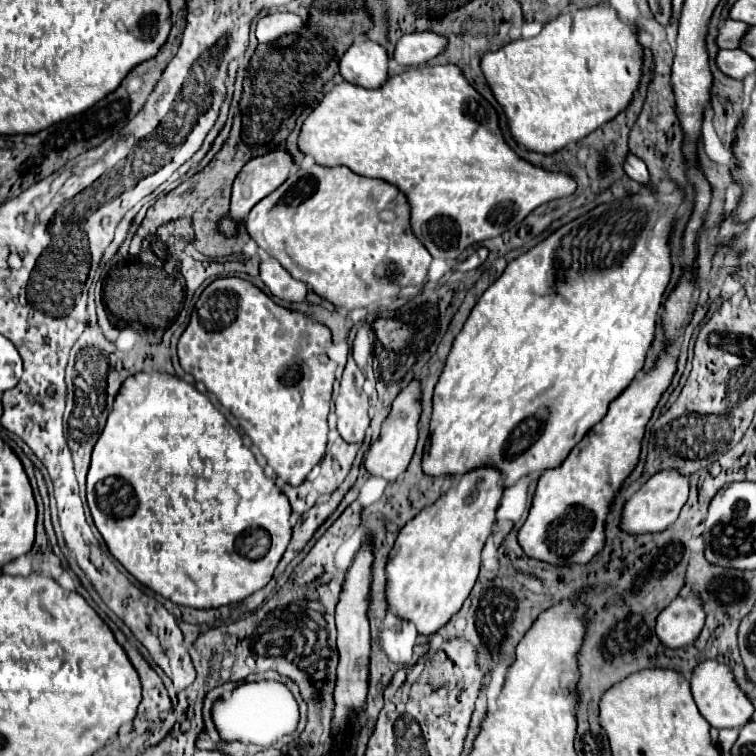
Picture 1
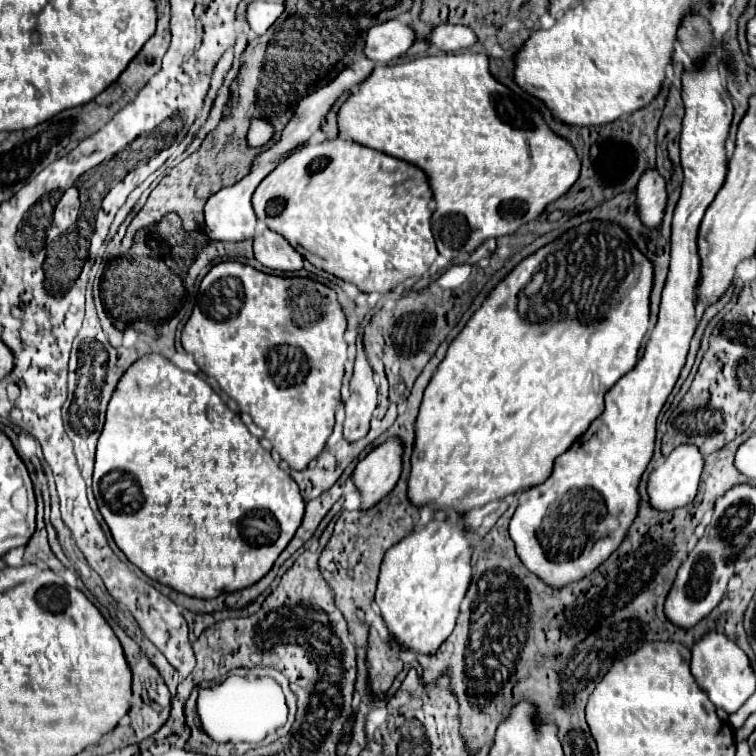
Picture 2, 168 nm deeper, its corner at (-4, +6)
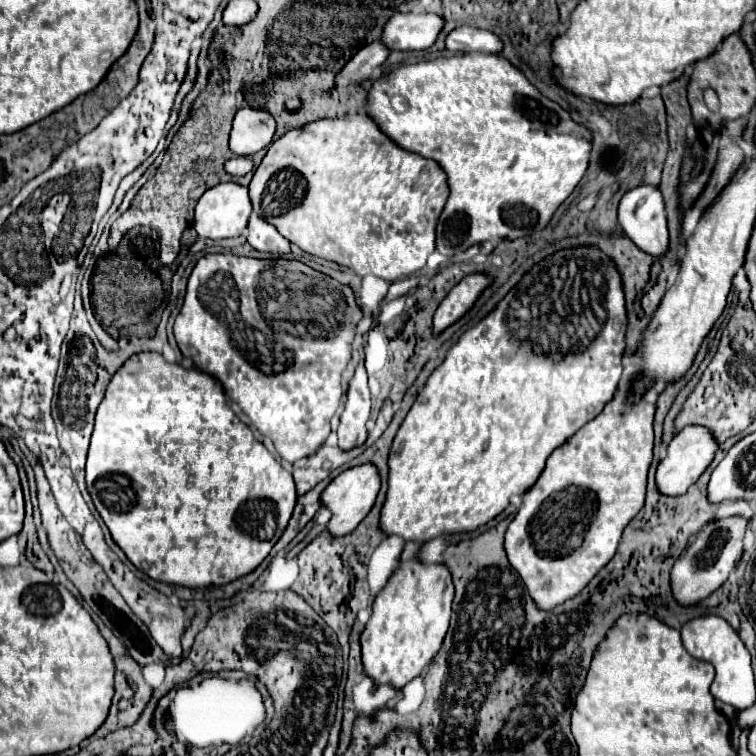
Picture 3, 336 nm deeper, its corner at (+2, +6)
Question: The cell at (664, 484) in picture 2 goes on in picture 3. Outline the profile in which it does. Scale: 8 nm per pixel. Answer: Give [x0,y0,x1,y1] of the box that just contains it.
[655,425,717,497]

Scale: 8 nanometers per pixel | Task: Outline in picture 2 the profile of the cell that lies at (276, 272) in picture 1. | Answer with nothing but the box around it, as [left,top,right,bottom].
[253,229,303,273]

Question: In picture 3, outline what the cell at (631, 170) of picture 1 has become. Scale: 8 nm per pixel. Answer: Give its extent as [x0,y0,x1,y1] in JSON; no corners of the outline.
[619,185,669,255]

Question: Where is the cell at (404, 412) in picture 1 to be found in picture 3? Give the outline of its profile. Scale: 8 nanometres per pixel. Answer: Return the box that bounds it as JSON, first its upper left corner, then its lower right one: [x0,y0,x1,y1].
[321,463,381,537]

